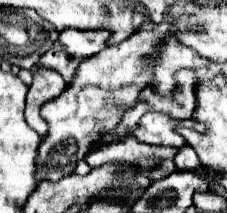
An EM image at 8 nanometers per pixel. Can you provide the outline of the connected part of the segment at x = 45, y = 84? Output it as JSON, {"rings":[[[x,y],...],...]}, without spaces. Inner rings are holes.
{"rings":[[[34,70],[32,74],[34,74],[34,82],[28,88],[28,96],[26,96],[26,122],[40,136],[44,136],[48,126],[40,116],[40,108],[48,100],[58,98],[66,90],[66,82],[64,78],[60,78],[60,74],[56,74],[56,70]]]}

